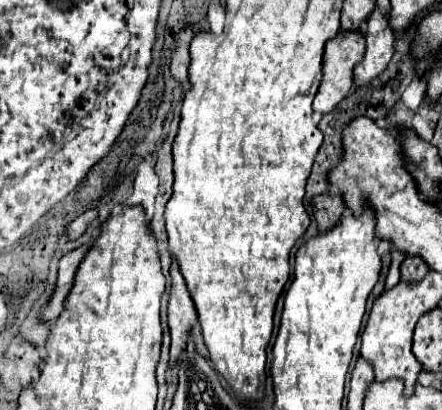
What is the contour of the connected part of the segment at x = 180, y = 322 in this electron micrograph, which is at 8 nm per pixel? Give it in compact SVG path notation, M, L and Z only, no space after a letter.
M175 259L171 261L169 275L171 275L171 291L167 299L167 323L171 333L171 365L175 365L181 351L185 349L185 337L193 329L197 311L185 285L185 279L179 271L179 265L175 265Z

